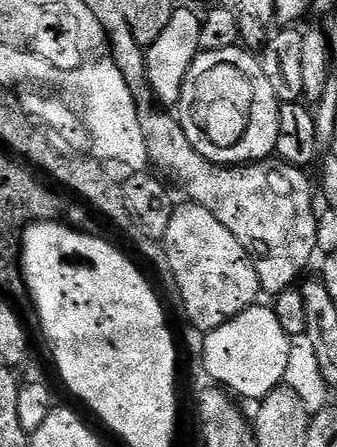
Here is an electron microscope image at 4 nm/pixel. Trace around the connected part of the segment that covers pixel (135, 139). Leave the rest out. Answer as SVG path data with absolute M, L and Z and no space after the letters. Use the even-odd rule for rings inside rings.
M96 58L83 64L72 72L63 73L62 79L68 88L80 95L79 107L82 109L82 128L92 139L93 157L101 161L113 160L116 164L128 168L129 173L143 172L149 167L146 138L142 138L140 110L130 90L122 70L110 58ZM84 107L84 112L83 108Z

